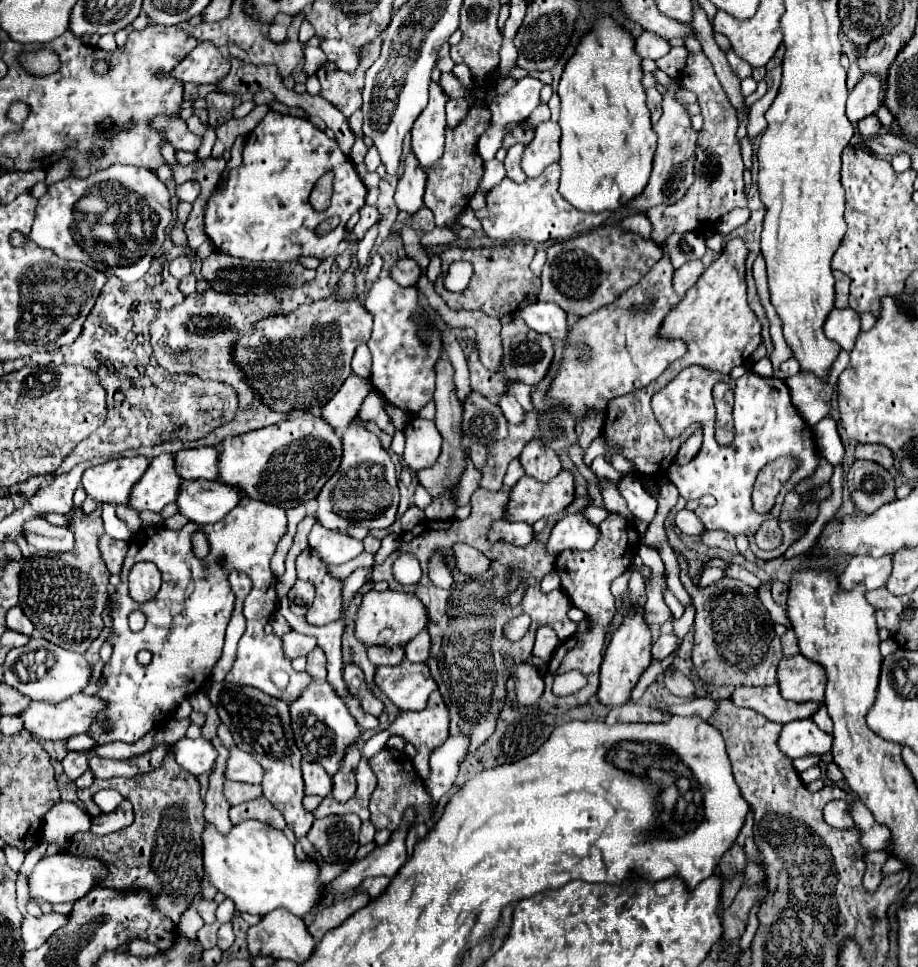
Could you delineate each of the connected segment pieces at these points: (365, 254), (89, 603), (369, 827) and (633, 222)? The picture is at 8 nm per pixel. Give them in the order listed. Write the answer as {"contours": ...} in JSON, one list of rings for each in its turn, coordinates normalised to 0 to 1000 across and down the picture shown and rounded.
{"contours":[[[[414,223],[410,228],[410,232],[399,240],[399,244],[394,246],[392,254],[390,254],[390,269],[392,269],[392,275],[399,275],[403,265],[405,265],[405,259],[407,259],[407,250],[412,246],[412,230],[414,230]]],[[[78,525],[74,546],[83,556],[76,569],[81,577],[52,577],[52,571],[39,571],[26,577],[22,592],[22,629],[48,662],[92,676],[113,649],[111,633],[118,623],[115,606],[120,592],[107,569],[107,556],[113,552],[110,526],[92,532],[89,525]]],[[[401,848],[394,851],[392,861],[390,866],[391,874],[399,874],[407,869],[410,857],[405,851]]],[[[703,221],[684,223],[684,225],[678,228],[675,232],[680,232],[682,236],[693,236],[693,240],[697,240],[697,244],[708,244],[708,242],[710,242],[709,230]]]]}

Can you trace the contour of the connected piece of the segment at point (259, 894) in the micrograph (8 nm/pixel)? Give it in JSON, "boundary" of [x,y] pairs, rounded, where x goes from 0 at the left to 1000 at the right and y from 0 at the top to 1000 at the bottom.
{"boundary":[[[268,848],[266,852],[255,854],[248,865],[240,865],[231,854],[224,854],[220,869],[222,900],[237,922],[255,931],[259,943],[288,947],[307,937],[331,949],[351,933],[355,914],[349,912],[349,893],[344,889],[327,889],[320,881],[320,873],[314,871],[307,858],[279,848]]]}

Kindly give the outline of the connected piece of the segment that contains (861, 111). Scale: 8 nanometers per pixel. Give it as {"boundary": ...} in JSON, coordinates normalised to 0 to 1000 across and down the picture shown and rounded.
{"boundary":[[[941,74],[937,85],[924,97],[924,105],[922,105],[924,124],[932,128],[935,124],[952,118],[959,112],[959,99],[961,99],[959,79],[952,74]]]}

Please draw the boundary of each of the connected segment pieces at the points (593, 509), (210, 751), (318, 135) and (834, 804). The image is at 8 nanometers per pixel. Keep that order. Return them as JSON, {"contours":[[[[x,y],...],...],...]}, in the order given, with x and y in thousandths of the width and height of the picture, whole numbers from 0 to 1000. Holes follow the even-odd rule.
{"contours":[[[[641,523],[641,525],[634,527],[634,534],[636,534],[643,542],[651,544],[651,542],[658,538],[658,534],[662,534],[662,527],[660,527],[660,525],[654,525],[654,523]]],[[[198,763],[190,769],[190,774],[192,774],[192,788],[214,802],[231,796],[237,784],[237,778],[231,771],[231,767],[222,763],[216,765]]],[[[294,114],[290,122],[270,139],[270,147],[264,157],[264,172],[253,174],[242,196],[233,196],[224,209],[222,219],[222,240],[231,248],[233,256],[253,267],[270,267],[270,269],[296,269],[296,271],[318,271],[327,265],[344,265],[349,269],[364,265],[368,252],[375,248],[375,234],[379,225],[397,213],[399,192],[386,176],[383,165],[368,153],[366,145],[359,145],[349,132],[344,132],[333,122],[320,122],[314,118],[303,118]],[[355,178],[364,178],[364,199],[362,211],[355,219],[346,221],[340,217],[336,203],[349,182]],[[357,223],[368,223],[370,234],[355,242],[344,244],[342,236],[355,228]]],[[[906,827],[898,836],[898,848],[911,856],[928,856],[930,848],[926,844],[926,834],[919,827]]]]}

